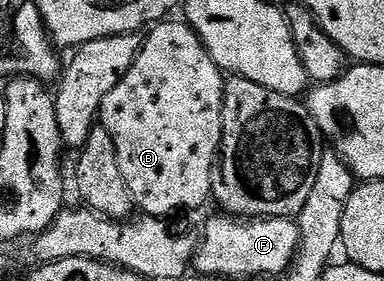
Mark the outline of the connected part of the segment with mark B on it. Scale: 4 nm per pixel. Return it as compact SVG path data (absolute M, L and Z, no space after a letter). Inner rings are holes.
M167 18L146 33L143 48L131 69L105 94L98 123L109 130L117 150L117 162L140 213L171 218L182 208L199 208L213 196L213 177L223 147L223 86L225 73L213 62L207 47L190 24Z

